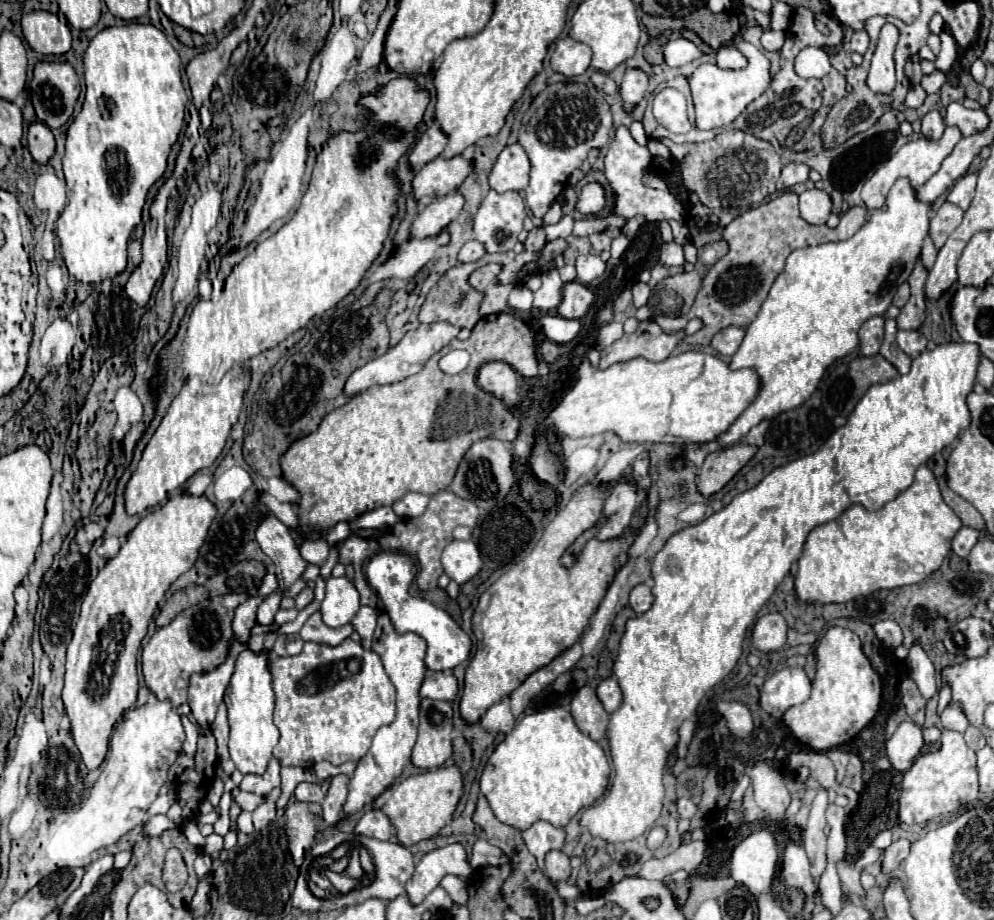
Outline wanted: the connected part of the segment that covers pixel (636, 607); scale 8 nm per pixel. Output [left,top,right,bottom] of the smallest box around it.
[630,584,654,614]

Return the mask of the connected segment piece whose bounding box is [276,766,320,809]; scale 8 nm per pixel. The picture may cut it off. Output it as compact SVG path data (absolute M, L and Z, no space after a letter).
M282 768L282 796L278 798L277 809L284 808L287 805L290 796L294 794L294 788L300 782L310 782L320 784L320 780L316 778L314 772L306 770L306 768Z

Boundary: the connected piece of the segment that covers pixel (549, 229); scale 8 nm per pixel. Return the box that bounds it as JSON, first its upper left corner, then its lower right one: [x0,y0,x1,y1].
[544,216,574,242]

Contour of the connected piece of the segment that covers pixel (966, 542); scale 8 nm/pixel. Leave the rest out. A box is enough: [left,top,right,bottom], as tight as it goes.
[952,526,978,558]

